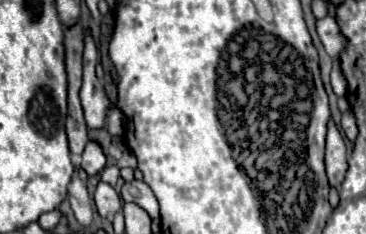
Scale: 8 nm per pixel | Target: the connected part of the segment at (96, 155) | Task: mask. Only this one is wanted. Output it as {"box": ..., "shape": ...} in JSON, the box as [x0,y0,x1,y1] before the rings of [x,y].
{"box":[82,141,106,177],"shape":[[[88,141],[84,155],[82,155],[82,169],[92,177],[98,175],[106,167],[106,155],[96,141]]]}

